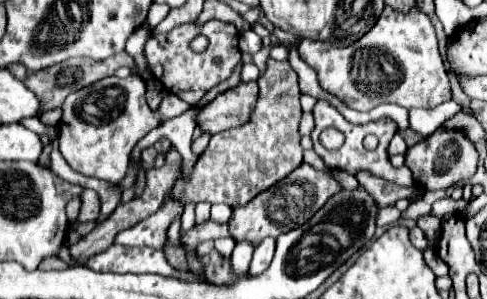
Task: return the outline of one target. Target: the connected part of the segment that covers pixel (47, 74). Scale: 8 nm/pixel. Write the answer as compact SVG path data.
M121 52L121 54L115 54L113 58L105 58L105 60L93 60L93 58L69 58L65 62L59 62L59 64L53 64L41 72L33 72L31 76L25 78L25 86L35 92L35 96L39 98L41 102L41 112L47 112L47 110L53 110L53 108L59 108L63 104L63 100L67 98L67 94L79 90L79 88L85 88L101 78L107 78L107 76L113 76L115 70L119 66L129 66L133 72L137 72L137 64L135 60L127 54L127 52Z

